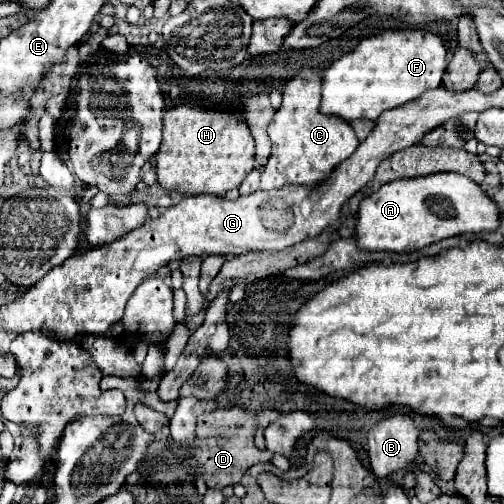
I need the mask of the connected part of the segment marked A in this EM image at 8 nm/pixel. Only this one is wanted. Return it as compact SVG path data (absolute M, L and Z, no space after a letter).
M434 173L386 183L376 193L362 199L354 237L358 247L366 251L410 253L446 237L496 231L500 227L500 217L496 201L472 179L458 173Z

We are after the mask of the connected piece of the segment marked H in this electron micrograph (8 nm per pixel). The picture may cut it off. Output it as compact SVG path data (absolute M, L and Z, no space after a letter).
M182 105L170 111L164 111L164 141L156 155L156 179L160 187L168 191L178 191L182 195L216 195L224 197L230 189L236 189L248 171L254 169L254 139L248 129L248 123L238 113L226 111L208 111L198 105Z

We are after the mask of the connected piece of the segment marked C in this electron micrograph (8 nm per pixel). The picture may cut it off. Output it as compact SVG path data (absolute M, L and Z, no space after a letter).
M302 69L300 75L286 83L284 99L280 111L276 111L274 121L268 127L268 135L272 141L272 155L262 171L260 189L276 189L286 185L320 185L334 171L338 163L348 159L356 147L358 139L344 119L322 115L318 111L320 105L320 87L322 81L314 69Z

